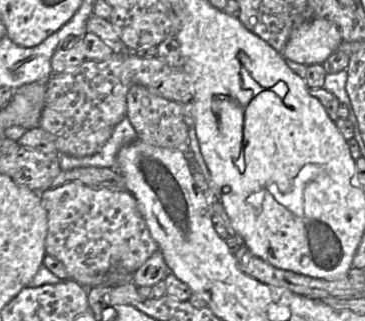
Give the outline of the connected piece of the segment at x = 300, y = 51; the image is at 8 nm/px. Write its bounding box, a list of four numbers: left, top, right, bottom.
[281,18,342,64]

